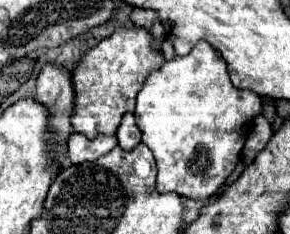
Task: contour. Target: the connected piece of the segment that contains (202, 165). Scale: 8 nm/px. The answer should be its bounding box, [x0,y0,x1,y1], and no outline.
[135,41,261,201]

